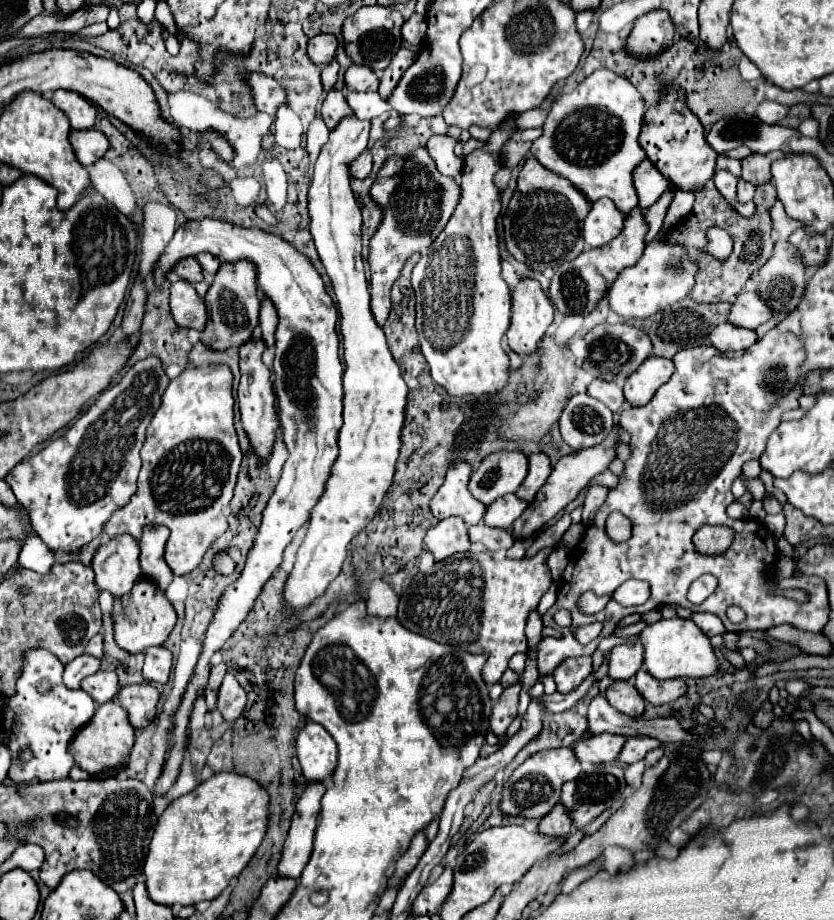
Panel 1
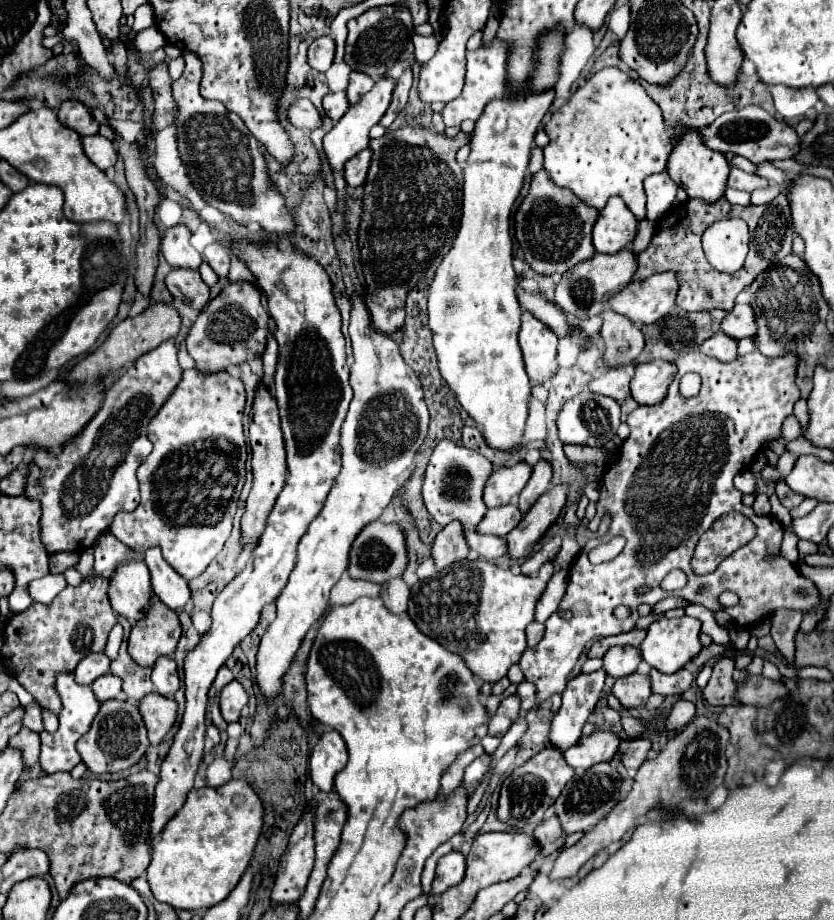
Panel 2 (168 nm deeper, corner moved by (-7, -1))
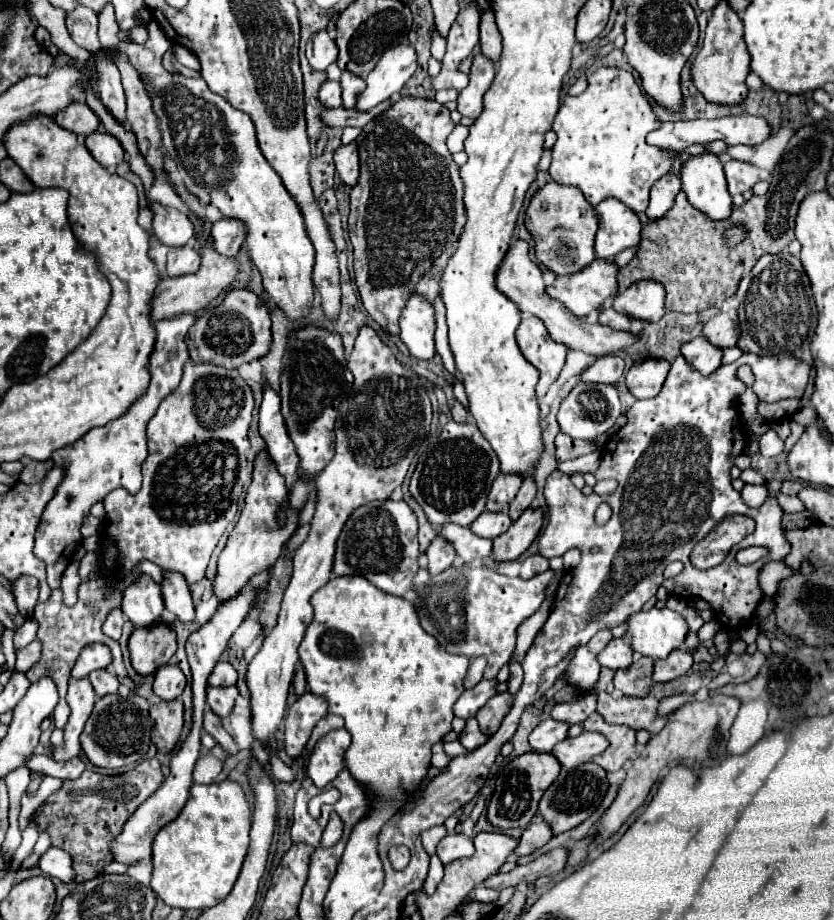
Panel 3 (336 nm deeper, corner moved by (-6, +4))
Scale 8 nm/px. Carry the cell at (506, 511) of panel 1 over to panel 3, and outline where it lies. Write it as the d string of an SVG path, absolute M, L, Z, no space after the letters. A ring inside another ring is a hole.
M483 512L473 524L471 532L481 536L481 538L497 538L511 526L511 518L505 512Z

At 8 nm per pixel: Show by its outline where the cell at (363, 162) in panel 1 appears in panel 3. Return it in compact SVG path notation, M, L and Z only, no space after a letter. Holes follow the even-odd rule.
M351 142L347 146L339 146L335 150L335 166L337 166L337 172L341 176L341 180L349 186L355 186L357 184L357 178L359 178L359 152L357 152L357 144Z

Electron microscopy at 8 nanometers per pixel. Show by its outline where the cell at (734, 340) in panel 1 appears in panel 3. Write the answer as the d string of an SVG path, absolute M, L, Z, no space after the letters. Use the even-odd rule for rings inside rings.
M703 336L683 344L681 354L685 356L687 364L703 376L715 372L721 366L721 356L723 356L723 352L715 350L715 346L711 346L711 342L707 342Z

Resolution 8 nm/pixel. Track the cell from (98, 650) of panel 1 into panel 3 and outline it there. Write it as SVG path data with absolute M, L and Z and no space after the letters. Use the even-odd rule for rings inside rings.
M121 608L111 610L111 614L107 616L107 620L105 620L105 624L103 624L103 634L109 636L109 638L113 638L113 640L119 640L119 638L121 638L123 622L125 622L125 616L123 616Z

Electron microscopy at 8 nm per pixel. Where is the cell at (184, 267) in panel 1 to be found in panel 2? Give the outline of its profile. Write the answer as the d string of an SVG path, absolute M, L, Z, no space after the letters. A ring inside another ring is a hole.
M184 225L166 229L160 245L162 255L172 267L182 269L198 269L202 263L202 255L190 243L190 231Z

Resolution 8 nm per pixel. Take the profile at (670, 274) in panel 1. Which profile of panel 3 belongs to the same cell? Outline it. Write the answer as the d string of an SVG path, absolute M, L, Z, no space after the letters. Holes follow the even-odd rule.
M647 280L635 282L623 294L615 296L613 308L621 314L627 314L627 316L643 320L643 322L655 322L665 314L665 288L659 282L647 282Z

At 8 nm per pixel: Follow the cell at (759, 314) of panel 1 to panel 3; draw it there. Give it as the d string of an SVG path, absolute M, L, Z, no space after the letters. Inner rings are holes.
M735 310L731 312L721 312L713 316L705 326L703 326L703 336L717 348L731 348L737 344L737 328L739 328L739 318Z

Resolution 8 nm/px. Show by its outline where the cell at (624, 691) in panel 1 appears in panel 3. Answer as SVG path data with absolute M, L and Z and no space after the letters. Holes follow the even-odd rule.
M641 656L629 668L617 670L613 684L625 696L643 696L653 686L651 674L653 674L653 660L647 656Z

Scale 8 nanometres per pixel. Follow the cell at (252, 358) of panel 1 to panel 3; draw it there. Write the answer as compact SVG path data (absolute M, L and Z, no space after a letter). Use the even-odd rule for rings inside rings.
M259 452L255 460L255 470L253 470L253 482L245 496L243 512L217 562L213 594L219 598L219 604L223 604L225 600L237 596L243 588L247 588L251 576L261 574L263 570L269 570L269 566L273 566L273 562L279 558L285 540L299 526L299 514L287 508L287 494L289 490L287 490L285 478L275 470L275 464L269 462L267 452ZM279 510L285 510L285 524L279 524L277 520Z

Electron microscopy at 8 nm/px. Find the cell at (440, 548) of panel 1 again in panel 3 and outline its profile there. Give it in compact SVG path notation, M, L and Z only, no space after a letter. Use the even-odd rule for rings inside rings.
M439 536L431 542L431 546L427 548L425 554L427 554L427 560L429 560L427 570L429 570L431 576L441 574L443 570L447 570L453 564L453 558L455 558L453 546L447 540L439 538Z

